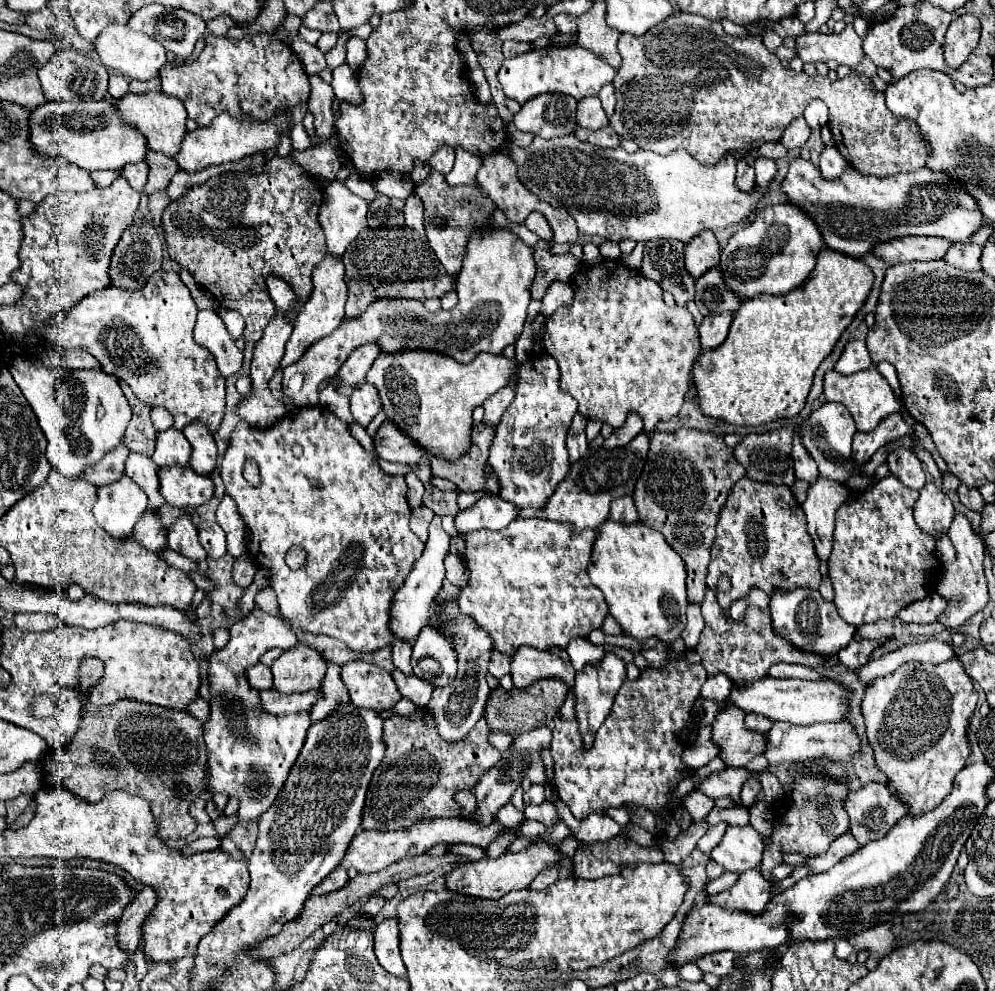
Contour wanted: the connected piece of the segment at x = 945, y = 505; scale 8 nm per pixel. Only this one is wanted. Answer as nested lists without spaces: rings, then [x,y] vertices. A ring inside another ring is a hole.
[[[927,482],[915,502],[915,522],[937,538],[939,532],[949,530],[953,520],[953,504],[949,496],[935,484]]]

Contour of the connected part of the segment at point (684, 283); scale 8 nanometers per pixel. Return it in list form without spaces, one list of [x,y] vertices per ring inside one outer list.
[[[649,240],[645,242],[641,274],[655,280],[663,290],[671,292],[677,304],[687,304],[695,294],[695,280],[685,270],[685,244],[677,240]]]

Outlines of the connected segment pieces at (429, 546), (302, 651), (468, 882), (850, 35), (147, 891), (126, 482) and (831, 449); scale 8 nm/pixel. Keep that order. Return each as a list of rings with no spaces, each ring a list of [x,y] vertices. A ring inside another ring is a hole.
[[[433,520],[429,526],[429,538],[425,542],[423,554],[421,558],[413,564],[411,574],[405,578],[405,584],[397,590],[395,602],[393,602],[393,622],[391,622],[391,630],[395,634],[395,638],[401,640],[417,640],[419,632],[423,626],[429,624],[429,616],[431,616],[431,606],[435,596],[441,590],[441,582],[445,578],[445,566],[443,560],[449,554],[449,534],[441,528],[441,520]]]
[[[295,644],[285,650],[271,666],[273,690],[277,692],[307,692],[321,684],[327,664],[319,652],[305,644]]]
[[[537,842],[531,844],[529,848],[513,854],[507,852],[499,858],[483,858],[483,860],[473,860],[473,862],[465,862],[465,864],[457,864],[449,874],[445,874],[445,888],[451,892],[459,892],[465,896],[473,896],[473,898],[487,898],[487,900],[499,900],[501,896],[505,896],[511,890],[517,888],[527,888],[535,876],[551,862],[559,860],[561,862],[561,870],[563,874],[567,872],[567,876],[571,874],[571,860],[563,858],[555,846],[547,844],[547,842]]]
[[[847,24],[843,28],[843,32],[839,34],[819,34],[819,32],[811,32],[811,34],[803,34],[797,38],[797,54],[803,62],[829,62],[829,60],[835,60],[837,64],[847,64],[847,66],[857,66],[865,52],[861,50],[861,38],[857,36],[857,32],[853,30],[853,24]]]
[[[143,888],[117,920],[117,946],[133,954],[141,946],[141,922],[157,904],[153,888]]]
[[[127,474],[113,484],[97,488],[93,514],[97,524],[115,538],[125,538],[133,532],[137,520],[147,508],[147,498]]]
[[[825,402],[821,408],[817,408],[815,412],[811,412],[809,418],[805,418],[801,422],[801,442],[807,448],[807,452],[811,454],[811,458],[817,462],[821,476],[837,480],[837,482],[845,482],[845,484],[847,484],[847,480],[853,474],[873,476],[875,468],[879,464],[883,464],[885,458],[887,458],[887,454],[891,452],[887,448],[879,450],[877,456],[873,456],[869,464],[865,464],[863,468],[857,470],[851,464],[851,440],[853,440],[853,436],[855,436],[855,422],[853,422],[849,410],[843,404],[837,404],[837,402]]]

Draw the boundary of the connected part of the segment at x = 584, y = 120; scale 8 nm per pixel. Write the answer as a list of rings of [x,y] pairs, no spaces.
[[[599,98],[581,100],[577,106],[577,122],[579,122],[579,126],[589,128],[589,130],[605,128],[609,124],[609,118],[601,108],[601,100]]]

